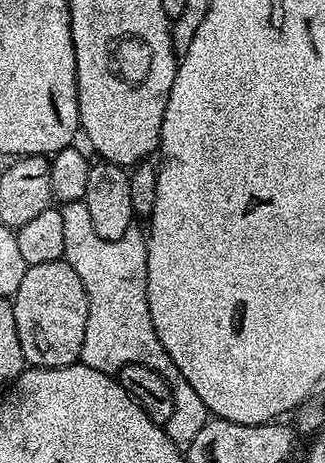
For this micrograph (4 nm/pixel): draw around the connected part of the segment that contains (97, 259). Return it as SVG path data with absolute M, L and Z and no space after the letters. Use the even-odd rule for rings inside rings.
M84 200L66 201L60 206L63 215L63 245L65 247L64 260L83 279L83 287L87 291L89 300L89 314L87 315L87 331L83 335L83 351L80 364L91 367L100 373L116 375L119 370L128 365L142 365L151 367L151 371L159 371L163 379L171 387L173 396L173 414L171 419L163 426L165 433L177 444L178 447L187 447L203 431L203 427L211 420L209 408L199 399L195 387L183 379L183 375L175 367L171 355L167 355L167 347L159 339L155 327L151 321L149 299L147 297L147 255L149 254L149 242L144 228L140 224L133 224L123 235L123 239L99 239L95 235L95 226L91 224L91 214L87 212Z

